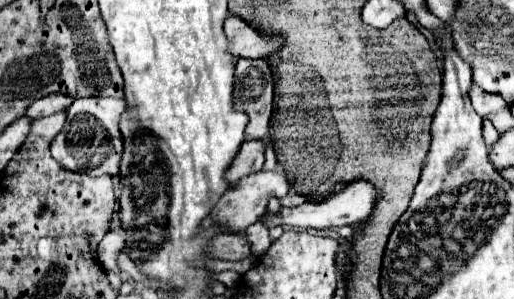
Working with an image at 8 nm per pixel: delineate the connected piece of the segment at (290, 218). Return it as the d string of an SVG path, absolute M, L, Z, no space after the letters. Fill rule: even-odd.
M356 181L352 185L348 185L344 191L340 191L338 195L328 197L326 201L320 203L302 203L298 207L282 207L278 213L270 215L268 209L262 215L262 221L266 223L266 227L276 227L276 225L290 225L290 227L298 227L298 229L328 229L328 227L342 227L342 225L352 225L358 221L364 221L372 207L376 203L376 189L372 183L366 181Z

